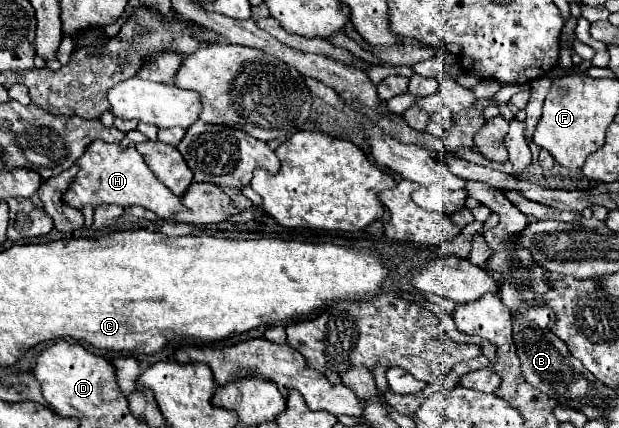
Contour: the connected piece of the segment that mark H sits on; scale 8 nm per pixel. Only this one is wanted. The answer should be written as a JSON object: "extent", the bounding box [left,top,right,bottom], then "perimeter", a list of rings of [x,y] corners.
{"extent":[63,141,183,219],"perimeter":[[[93,141],[81,159],[77,159],[77,165],[81,165],[75,181],[71,183],[71,189],[63,195],[63,201],[69,207],[83,209],[85,205],[91,205],[93,209],[99,205],[121,205],[121,207],[145,207],[153,211],[159,219],[173,219],[175,213],[183,211],[183,203],[179,197],[175,197],[163,183],[157,181],[157,177],[147,167],[141,153],[135,149],[135,145],[129,145],[127,149],[121,149],[117,143],[103,143]]]}

